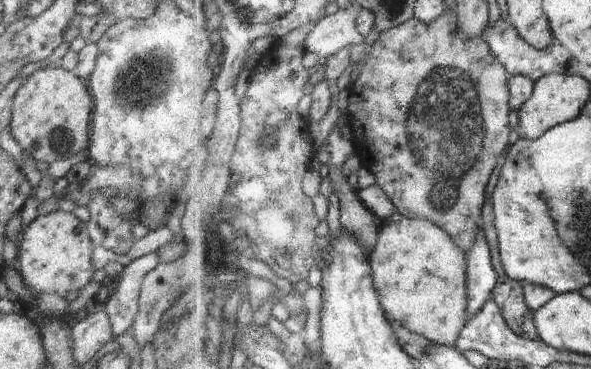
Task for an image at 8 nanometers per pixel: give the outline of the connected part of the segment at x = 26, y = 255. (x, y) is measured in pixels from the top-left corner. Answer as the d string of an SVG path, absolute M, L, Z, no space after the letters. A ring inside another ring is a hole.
M63 210L37 216L20 234L17 243L17 269L25 285L34 293L58 294L79 292L92 279L95 267L92 264L93 241L87 234L87 222Z

